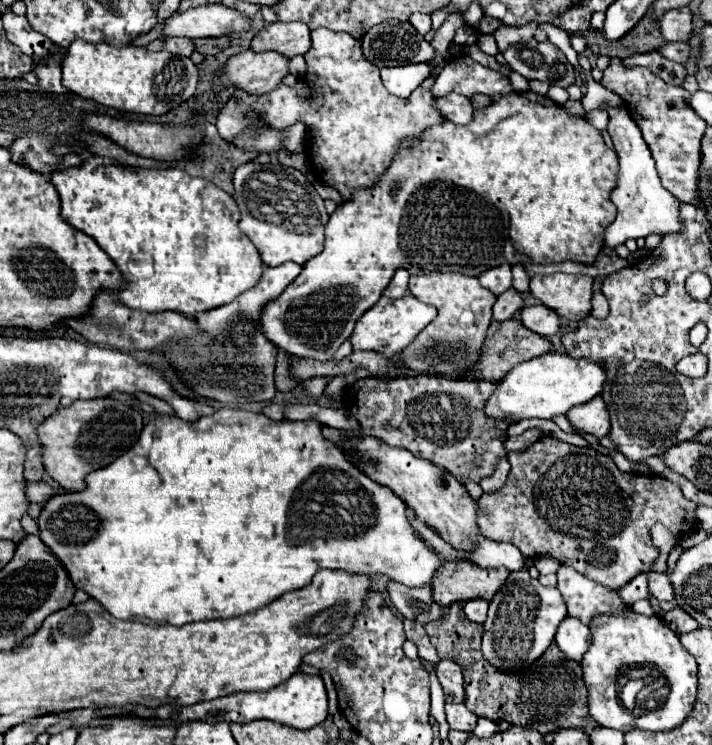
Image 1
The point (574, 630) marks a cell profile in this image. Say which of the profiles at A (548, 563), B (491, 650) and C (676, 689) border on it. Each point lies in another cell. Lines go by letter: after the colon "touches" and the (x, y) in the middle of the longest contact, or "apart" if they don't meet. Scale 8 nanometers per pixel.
A: apart
B: touches (557, 628)
C: touches (590, 643)

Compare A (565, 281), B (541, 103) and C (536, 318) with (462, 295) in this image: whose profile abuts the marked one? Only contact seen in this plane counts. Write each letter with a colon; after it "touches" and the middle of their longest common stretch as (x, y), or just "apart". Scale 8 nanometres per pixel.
A: apart
B: touches (445, 271)
C: apart

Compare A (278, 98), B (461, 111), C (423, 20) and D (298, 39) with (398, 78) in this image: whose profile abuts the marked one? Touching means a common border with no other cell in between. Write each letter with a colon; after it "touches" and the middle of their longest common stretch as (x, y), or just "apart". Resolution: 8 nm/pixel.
A: touches (392, 93)
B: apart
C: apart
D: apart

